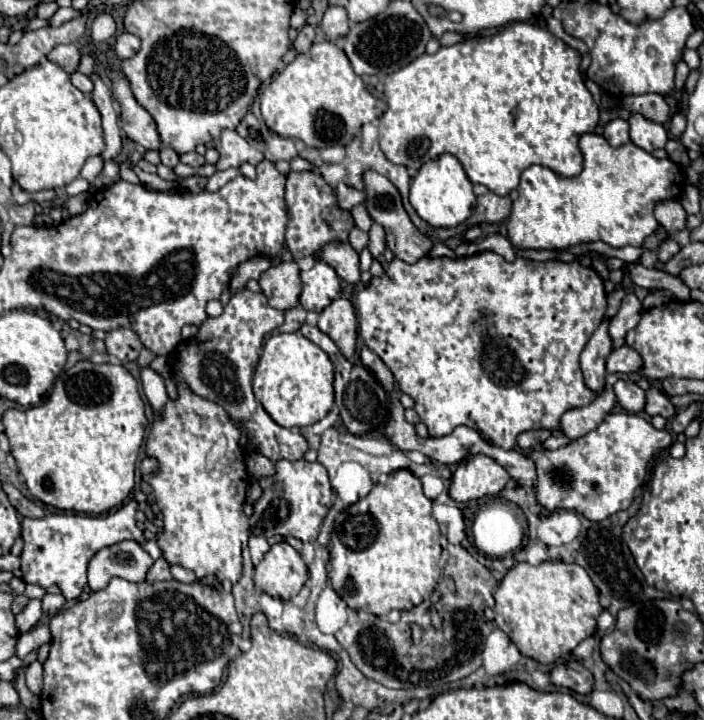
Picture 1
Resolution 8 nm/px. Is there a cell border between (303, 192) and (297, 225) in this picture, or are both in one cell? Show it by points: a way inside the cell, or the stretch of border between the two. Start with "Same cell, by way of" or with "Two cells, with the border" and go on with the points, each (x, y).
Same cell, by way of (298, 200)

